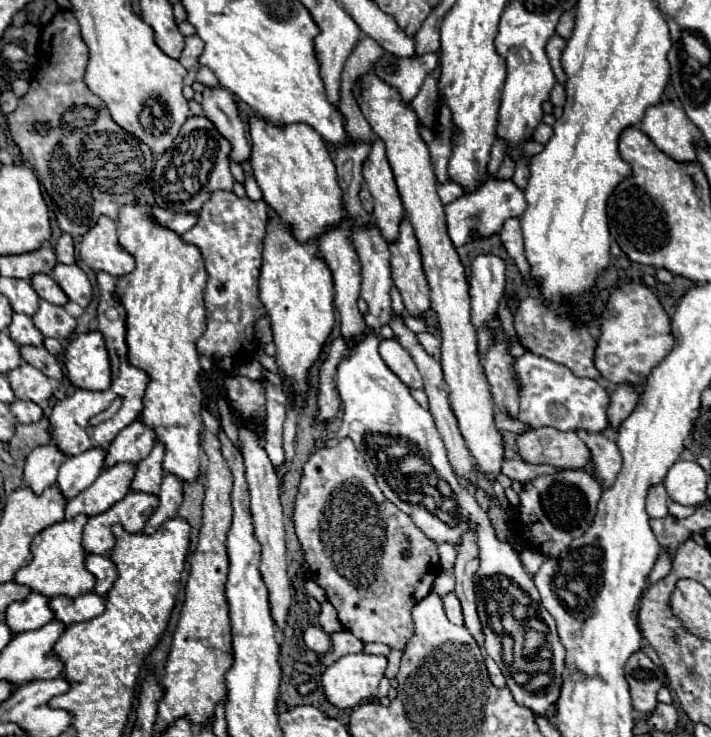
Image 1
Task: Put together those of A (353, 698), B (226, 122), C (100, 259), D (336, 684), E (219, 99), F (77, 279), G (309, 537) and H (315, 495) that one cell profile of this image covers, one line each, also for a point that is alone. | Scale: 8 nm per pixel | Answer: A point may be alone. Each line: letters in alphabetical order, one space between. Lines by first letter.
A D
B E
C
F
G H

